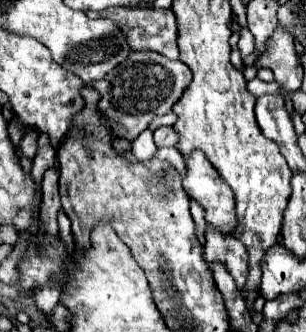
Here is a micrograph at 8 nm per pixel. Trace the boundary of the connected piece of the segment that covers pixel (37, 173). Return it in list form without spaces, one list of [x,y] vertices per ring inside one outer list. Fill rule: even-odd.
[[[40,133],[40,147],[38,147],[38,149],[40,149],[40,151],[38,151],[38,155],[36,155],[34,163],[32,163],[32,177],[34,177],[36,183],[40,185],[44,171],[46,171],[48,167],[52,167],[54,161],[56,161],[56,151],[54,151],[54,147],[50,145],[48,135],[44,135],[44,133]]]

